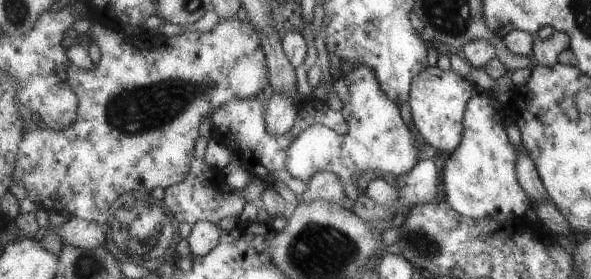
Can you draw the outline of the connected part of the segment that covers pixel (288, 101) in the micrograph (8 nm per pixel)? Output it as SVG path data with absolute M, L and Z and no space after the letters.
M273 93L264 116L267 131L275 136L284 136L294 128L297 119L295 100L284 94Z

